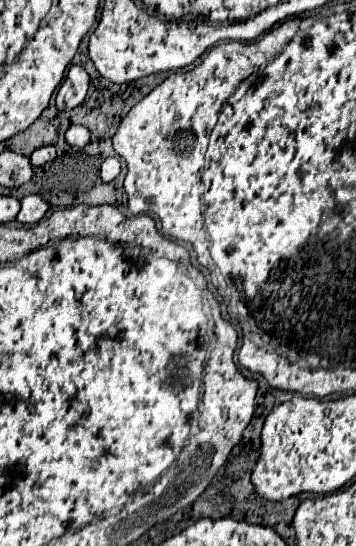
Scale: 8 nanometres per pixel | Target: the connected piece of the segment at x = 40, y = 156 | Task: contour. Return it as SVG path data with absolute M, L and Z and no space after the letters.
M41 146L41 148L37 148L37 150L29 156L29 160L31 160L33 166L43 166L45 162L49 162L49 160L53 160L53 158L55 158L55 146Z

